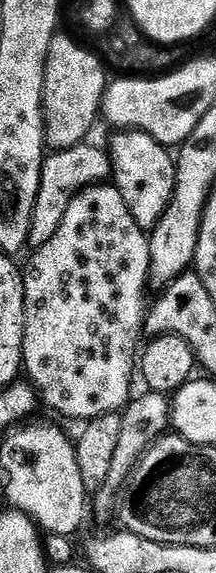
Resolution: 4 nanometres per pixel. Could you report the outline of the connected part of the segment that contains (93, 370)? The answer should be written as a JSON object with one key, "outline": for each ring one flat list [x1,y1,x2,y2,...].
{"outline":[[107,182,92,184,79,192,69,202,69,210,65,210,65,218,61,218,61,226,57,226,57,234,45,242,45,246,34,249,35,257,31,260,31,269,23,272,23,285,25,286,25,334,23,335,23,368,26,379,35,389,38,399,43,400,59,416,67,420,80,420,86,422,95,420,110,412,122,413,132,399,131,379,137,376,137,357,141,352,139,339,145,336,145,325,149,311,147,288,151,278,151,242,145,235,145,230,137,226,129,206,125,206,125,198]]}

